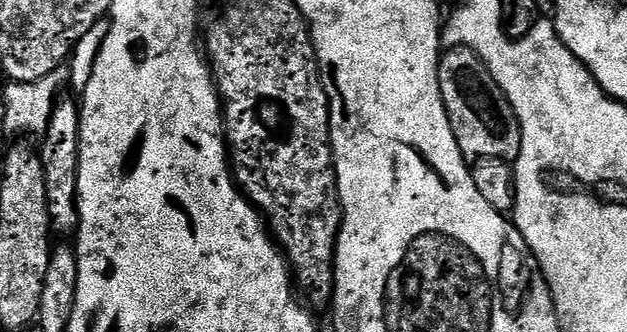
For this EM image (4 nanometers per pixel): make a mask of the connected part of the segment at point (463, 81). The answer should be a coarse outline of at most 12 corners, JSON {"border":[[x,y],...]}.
{"border":[[480,56],[438,60],[444,108],[462,155],[514,163],[522,129]]}

